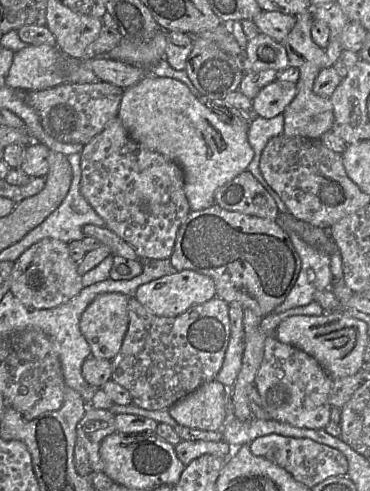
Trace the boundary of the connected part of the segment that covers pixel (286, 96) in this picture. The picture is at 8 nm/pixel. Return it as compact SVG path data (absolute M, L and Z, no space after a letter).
M276 80L263 87L252 99L253 110L261 118L275 117L284 112L296 92L296 83Z

